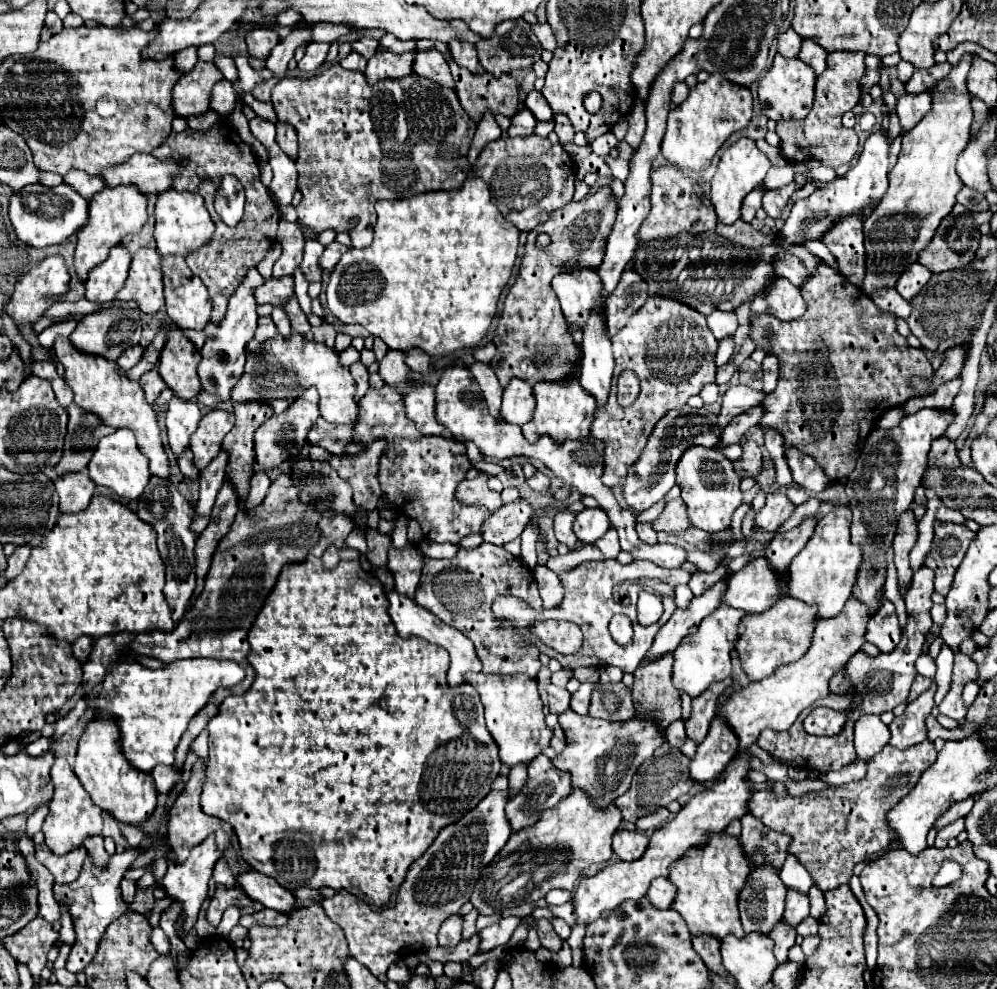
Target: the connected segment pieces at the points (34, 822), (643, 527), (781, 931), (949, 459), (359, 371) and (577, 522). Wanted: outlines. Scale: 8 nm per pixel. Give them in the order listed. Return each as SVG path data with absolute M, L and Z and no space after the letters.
M41 805L28 817L26 833L30 837L32 837L36 832L41 831L42 824L48 811L48 805Z
M638 523L636 531L644 543L656 543L656 531L654 531L652 523Z
M778 921L778 925L774 925L774 929L770 931L770 937L774 939L774 955L778 959L778 963L786 961L786 953L788 949L794 945L796 939L796 927L794 925L786 925L786 921Z
M936 439L930 449L928 457L928 467L942 467L942 469L954 469L958 467L958 457L956 457L956 445L950 443L948 439Z
M356 361L356 363L350 367L350 373L352 373L352 377L354 377L356 385L358 385L358 391L356 391L356 401L358 401L358 399L364 397L364 393L370 389L370 385L368 385L368 371L366 371L366 367L364 367L360 361Z
M600 507L584 509L574 519L574 533L584 543L592 543L592 541L600 539L608 529L610 529L610 521Z

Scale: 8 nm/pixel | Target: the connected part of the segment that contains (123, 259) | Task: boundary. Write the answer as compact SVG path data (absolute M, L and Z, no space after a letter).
M116 245L108 259L88 273L84 283L86 299L92 303L110 303L128 277L130 259L130 253L122 245Z

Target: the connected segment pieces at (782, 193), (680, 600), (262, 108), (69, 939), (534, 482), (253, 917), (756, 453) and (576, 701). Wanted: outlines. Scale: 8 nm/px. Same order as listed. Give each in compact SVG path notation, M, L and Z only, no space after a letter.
M790 183L782 189L776 189L776 191L766 191L764 199L762 199L762 207L766 209L768 217L774 217L778 219L780 213L784 211L784 207L788 205L788 199L792 197L794 191L802 189L803 186L798 185L798 183Z
M678 585L678 587L676 587L676 605L678 605L678 607L686 609L692 597L694 597L694 595L692 595L692 591L690 591L688 585Z
M244 93L244 95L242 95L242 101L244 101L248 107L252 107L256 115L266 117L266 119L270 119L270 121L276 121L276 115L274 115L274 109L272 109L270 103L262 103L262 101L254 99L252 93Z
M62 909L62 919L60 919L60 923L62 923L62 929L60 929L60 939L66 943L66 945L72 945L74 943L74 927L72 927L72 919L64 913L64 909Z
M536 473L530 481L528 481L528 485L534 489L534 491L538 491L538 493L546 493L548 489L550 489L550 479L544 475L544 473Z
M262 909L260 913L250 913L240 917L240 925L250 929L252 925L266 925L266 927L276 927L276 925L286 925L288 915L272 911L272 909Z
M750 439L742 445L744 453L738 461L734 461L734 467L738 471L740 477L756 477L760 467L762 467L762 453L760 453L760 447Z
M582 683L580 689L572 695L570 709L576 711L578 715L586 715L588 713L588 705L590 705L590 693L592 693L592 689L594 689L592 683Z

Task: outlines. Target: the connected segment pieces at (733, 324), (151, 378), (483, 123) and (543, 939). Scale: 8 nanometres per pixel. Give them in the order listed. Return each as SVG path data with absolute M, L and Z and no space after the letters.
M714 309L714 311L708 315L708 327L710 327L710 331L714 333L716 339L734 335L734 333L736 333L736 327L738 327L736 313L734 313L734 311Z
M154 367L154 369L150 369L148 373L144 373L144 375L140 377L140 381L138 381L138 383L142 385L144 395L146 395L146 401L148 401L150 405L154 405L156 397L160 395L160 391L164 391L164 389L166 389L166 383L164 383L164 379L160 377L160 373L158 373L158 369L156 369L156 367Z
M486 113L486 115L480 119L478 129L476 129L476 133L474 133L474 139L472 139L472 145L470 145L470 153L468 153L470 165L474 165L474 161L478 159L478 155L482 153L482 149L484 149L488 143L492 143L492 141L496 141L496 139L500 139L500 137L502 137L502 129L500 129L498 123L494 121L494 115L492 115L492 113Z
M542 925L542 929L540 929L540 943L542 943L542 947L546 947L552 955L556 955L558 951L560 951L560 947L562 947L562 939L558 937L558 933L554 931L554 935L550 933L550 925Z

